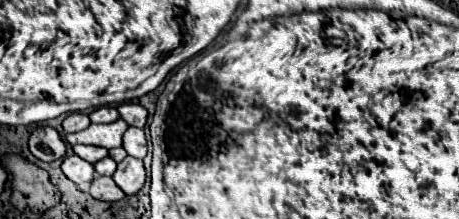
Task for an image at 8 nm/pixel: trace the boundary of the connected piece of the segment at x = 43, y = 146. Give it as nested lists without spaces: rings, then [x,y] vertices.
[[[37,127],[29,137],[29,151],[41,161],[55,161],[65,157],[65,141],[51,127]]]

